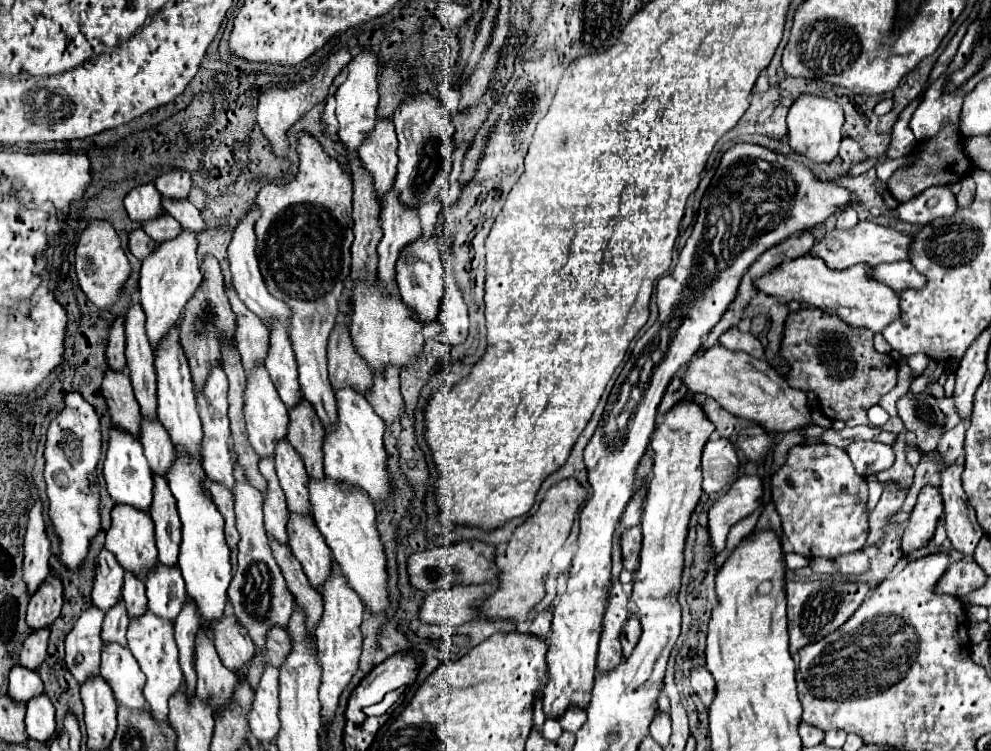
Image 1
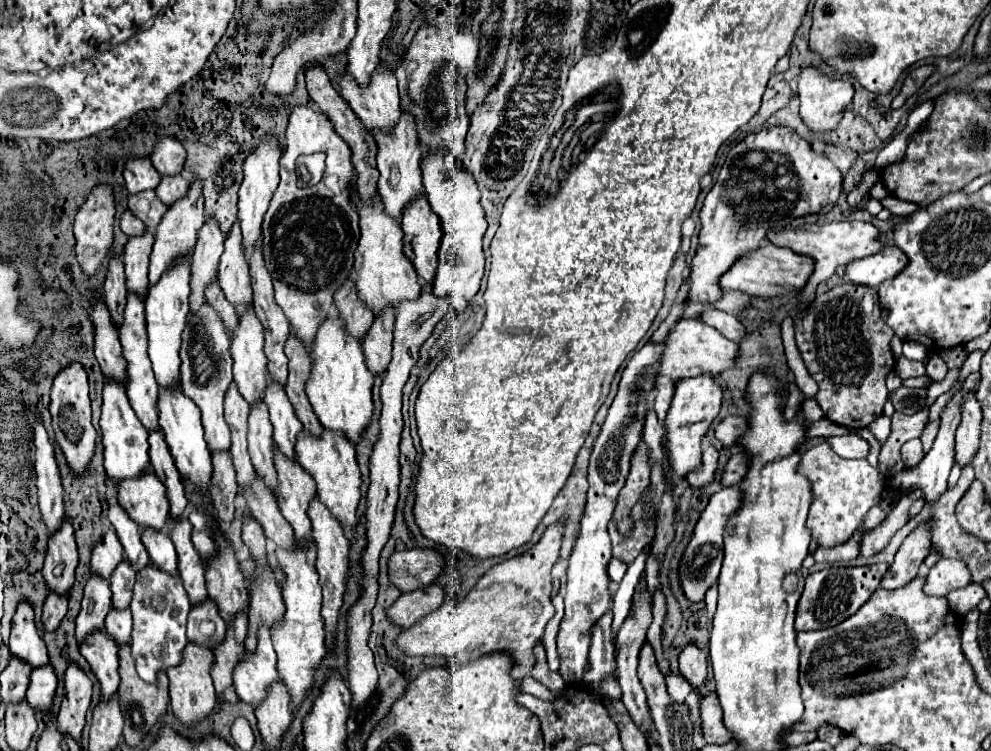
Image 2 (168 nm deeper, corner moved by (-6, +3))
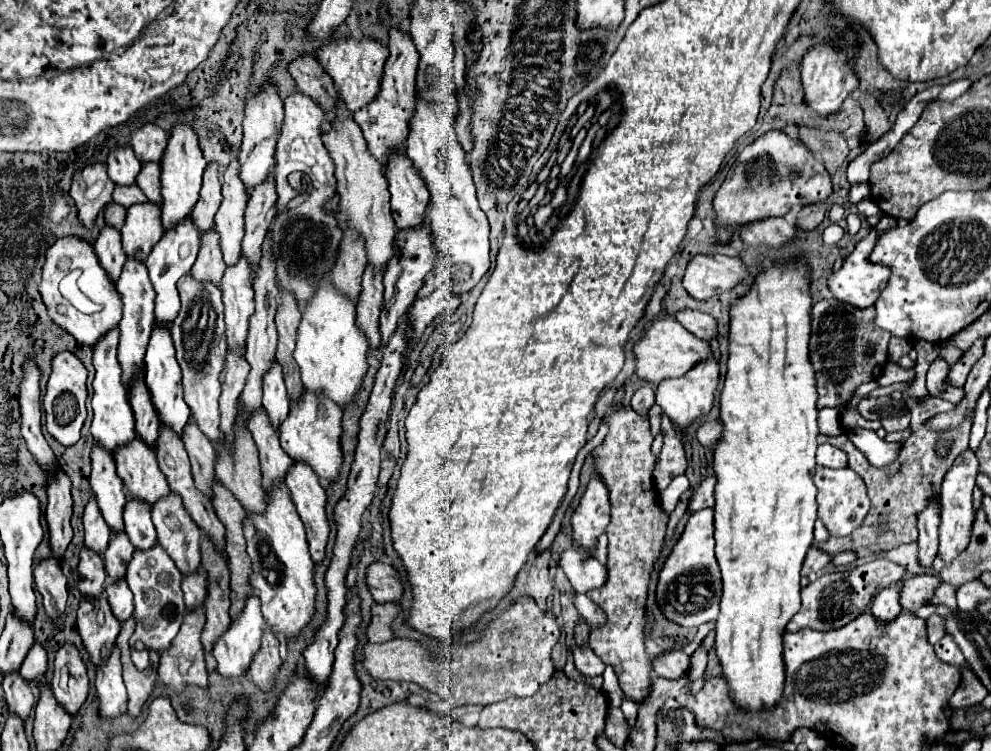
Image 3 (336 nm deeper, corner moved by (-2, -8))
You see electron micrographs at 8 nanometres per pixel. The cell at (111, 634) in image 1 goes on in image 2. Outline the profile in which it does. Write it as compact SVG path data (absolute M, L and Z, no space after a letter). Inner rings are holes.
M122 561L110 577L112 589L112 607L114 609L128 609L132 601L132 585L136 583L136 573L132 571L128 561Z

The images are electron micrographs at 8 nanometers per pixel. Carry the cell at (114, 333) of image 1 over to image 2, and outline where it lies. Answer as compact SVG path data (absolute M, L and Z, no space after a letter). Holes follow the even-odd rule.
M110 257L108 277L104 283L104 303L110 311L114 327L120 329L124 323L124 305L126 305L126 285L124 285L124 263L118 257Z

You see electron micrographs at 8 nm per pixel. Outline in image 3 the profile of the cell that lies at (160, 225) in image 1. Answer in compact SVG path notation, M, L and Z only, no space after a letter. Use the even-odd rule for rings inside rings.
M130 184L130 186L118 186L114 188L114 194L112 194L112 200L122 204L124 208L132 206L132 204L138 204L138 202L146 202L146 196L140 192L140 188L136 184Z

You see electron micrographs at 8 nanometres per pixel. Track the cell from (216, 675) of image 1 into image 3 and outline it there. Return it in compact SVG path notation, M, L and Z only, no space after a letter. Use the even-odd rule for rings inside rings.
M200 572L184 576L182 578L182 592L184 592L184 602L188 608L204 604L204 600L206 600L206 576Z

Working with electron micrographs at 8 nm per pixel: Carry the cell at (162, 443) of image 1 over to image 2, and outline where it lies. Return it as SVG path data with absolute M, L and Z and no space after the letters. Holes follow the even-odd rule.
M128 295L128 305L124 311L124 325L120 327L120 343L122 343L122 353L128 361L128 385L126 393L130 399L132 409L136 411L136 417L142 421L142 425L152 431L160 429L158 423L158 409L156 409L156 399L158 399L158 383L152 373L152 363L148 359L148 335L146 335L146 317L144 317L144 301L140 301L136 295Z

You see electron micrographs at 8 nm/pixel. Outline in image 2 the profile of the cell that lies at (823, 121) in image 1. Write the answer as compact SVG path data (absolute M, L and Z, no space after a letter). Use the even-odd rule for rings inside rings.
M804 69L798 79L800 117L814 133L836 129L844 109L848 109L854 87L848 81L832 81L822 71Z

